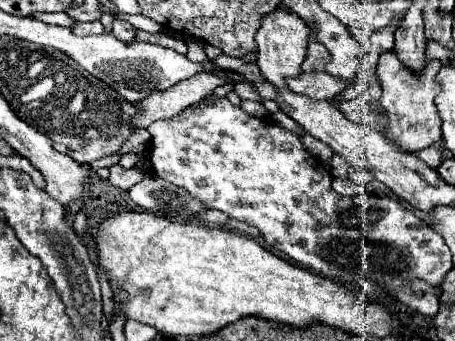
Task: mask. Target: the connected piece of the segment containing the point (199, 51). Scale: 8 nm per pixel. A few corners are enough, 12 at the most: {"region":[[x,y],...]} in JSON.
{"region":[[183,36],[187,44],[187,58],[191,62],[203,62],[205,42],[193,36]]}

